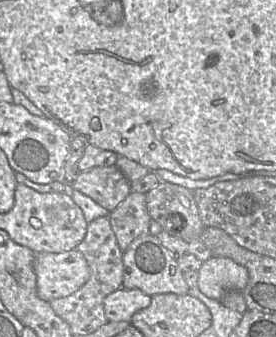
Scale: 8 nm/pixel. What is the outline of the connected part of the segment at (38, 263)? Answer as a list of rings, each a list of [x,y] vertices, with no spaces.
[[[76,248],[62,253],[37,253],[34,270],[38,296],[47,302],[75,293],[90,278],[88,262]]]

